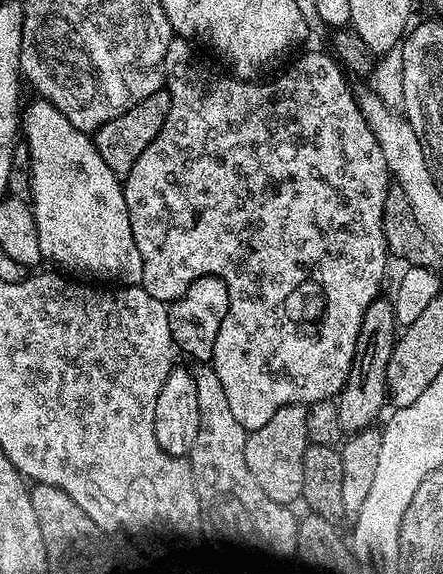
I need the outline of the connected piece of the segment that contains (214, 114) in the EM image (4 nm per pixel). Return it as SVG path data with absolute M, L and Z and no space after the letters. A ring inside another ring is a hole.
M173 38L170 46L166 46L164 79L170 94L170 114L166 114L166 122L158 138L154 138L154 142L142 150L138 162L134 162L134 170L123 177L122 187L126 210L130 214L130 230L134 230L134 242L138 246L138 254L142 254L139 287L144 288L150 298L165 302L177 300L190 282L200 276L221 276L226 282L228 313L226 318L222 318L218 338L212 347L210 366L218 374L222 390L226 390L226 399L230 401L230 410L238 426L249 433L266 426L266 422L270 422L270 418L274 418L282 406L307 406L319 400L330 400L339 396L342 386L346 386L346 378L354 362L358 332L362 330L362 314L366 314L366 306L370 306L370 302L381 295L384 271L390 262L382 222L390 173L382 146L378 146L378 138L374 138L362 110L356 104L356 96L348 85L349 77L345 69L327 51L308 52L298 57L277 80L264 84L254 80L237 80L231 74L219 76L196 61L192 48L189 41L179 38Z

